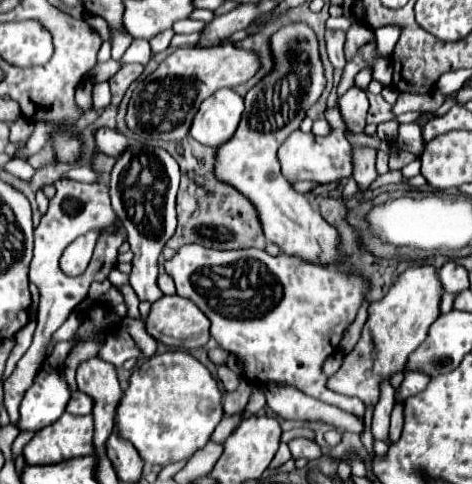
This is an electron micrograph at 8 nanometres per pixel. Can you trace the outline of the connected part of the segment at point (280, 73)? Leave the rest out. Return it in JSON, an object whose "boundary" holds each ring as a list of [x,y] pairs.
{"boundary":[[[304,23],[288,25],[274,33],[272,51],[276,57],[274,71],[244,97],[246,109],[236,133],[216,149],[214,177],[232,185],[236,191],[242,191],[242,195],[254,205],[268,241],[276,243],[288,255],[328,265],[340,259],[336,249],[338,231],[322,219],[318,209],[310,205],[302,193],[292,189],[280,173],[280,163],[276,159],[280,143],[300,127],[308,107],[312,107],[324,91],[326,79],[318,55],[318,41],[314,31]]]}

